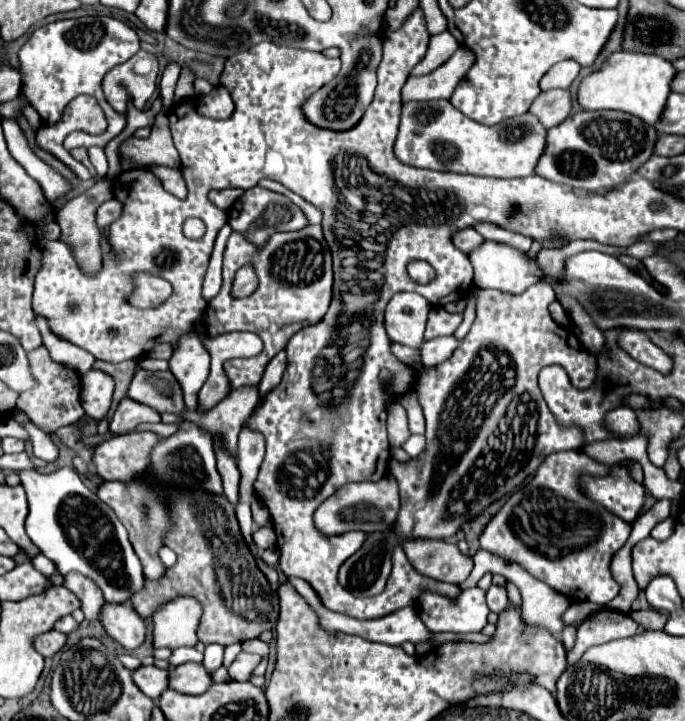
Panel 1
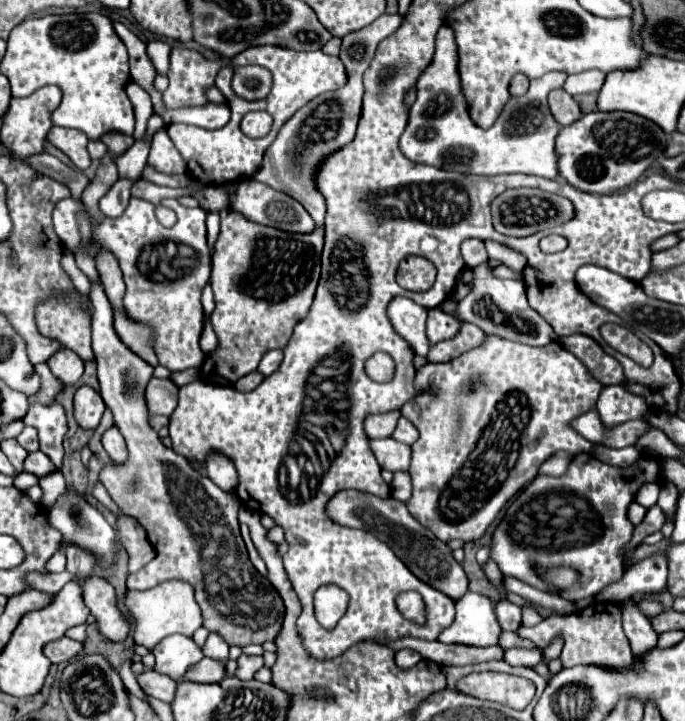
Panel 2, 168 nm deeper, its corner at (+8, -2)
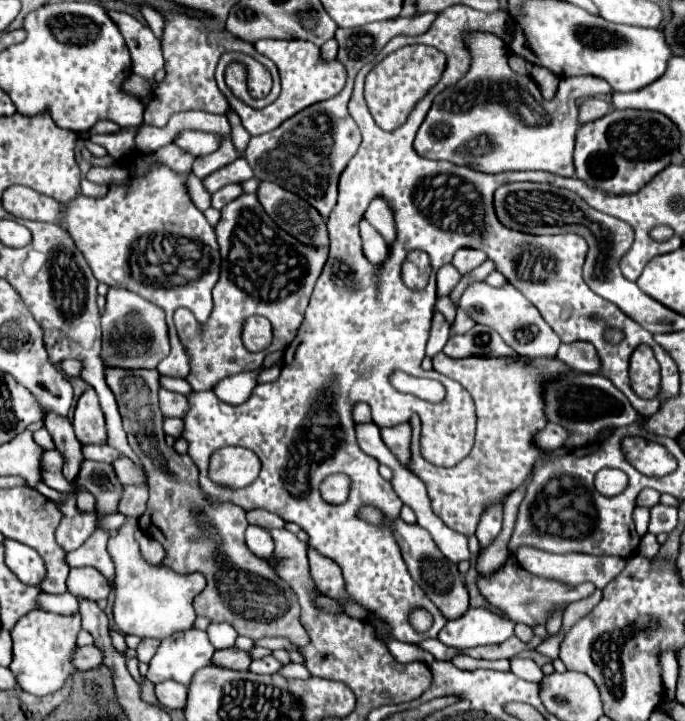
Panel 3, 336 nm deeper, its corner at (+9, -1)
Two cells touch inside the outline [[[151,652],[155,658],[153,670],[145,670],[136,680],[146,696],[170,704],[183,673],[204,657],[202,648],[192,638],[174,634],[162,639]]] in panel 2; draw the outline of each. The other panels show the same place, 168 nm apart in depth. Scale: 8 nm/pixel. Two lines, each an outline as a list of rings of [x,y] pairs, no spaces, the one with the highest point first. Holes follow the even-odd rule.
[[[179,634],[166,637],[151,649],[155,658],[153,671],[164,674],[177,682],[191,665],[196,665],[204,657],[202,648],[190,637]]]
[[[145,670],[142,674],[136,676],[138,685],[142,688],[142,692],[166,704],[170,704],[174,700],[177,681],[167,677],[164,674],[153,670]]]

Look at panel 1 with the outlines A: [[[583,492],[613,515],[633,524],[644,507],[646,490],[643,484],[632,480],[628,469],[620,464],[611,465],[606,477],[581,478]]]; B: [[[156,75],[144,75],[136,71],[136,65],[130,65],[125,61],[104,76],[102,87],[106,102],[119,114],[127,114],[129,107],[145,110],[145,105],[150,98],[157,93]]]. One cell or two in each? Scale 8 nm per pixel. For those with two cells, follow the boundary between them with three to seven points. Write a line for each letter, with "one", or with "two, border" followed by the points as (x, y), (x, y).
A: one
B: one

